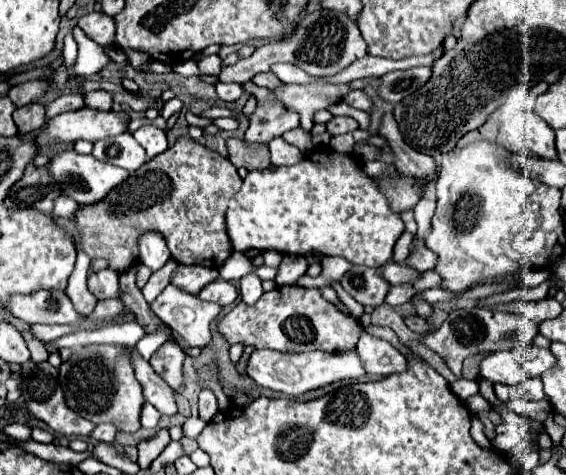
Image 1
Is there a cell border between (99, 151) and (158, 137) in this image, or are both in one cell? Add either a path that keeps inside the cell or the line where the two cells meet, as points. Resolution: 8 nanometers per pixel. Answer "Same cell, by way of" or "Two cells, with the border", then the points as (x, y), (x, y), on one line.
Two cells, with the border (133, 134), (134, 138), (144, 147), (144, 150), (146, 150), (146, 154), (148, 155), (149, 159)

